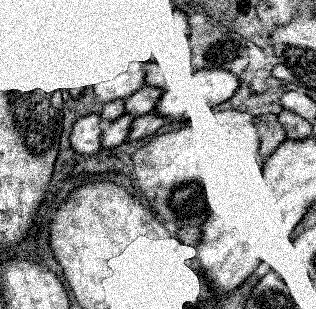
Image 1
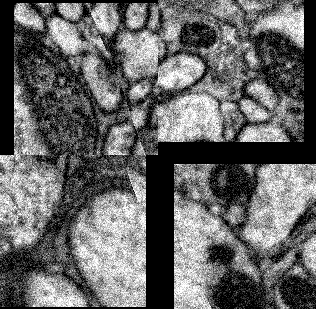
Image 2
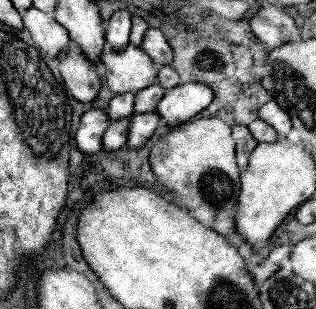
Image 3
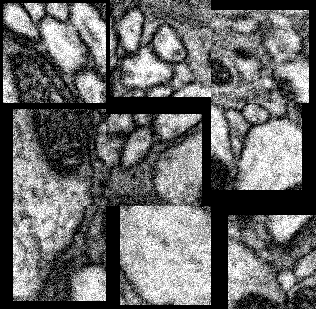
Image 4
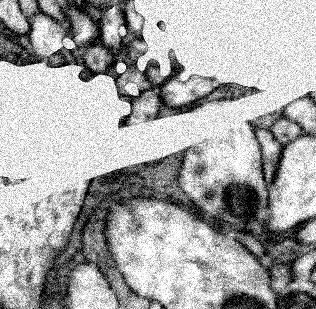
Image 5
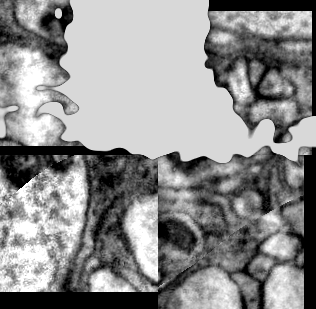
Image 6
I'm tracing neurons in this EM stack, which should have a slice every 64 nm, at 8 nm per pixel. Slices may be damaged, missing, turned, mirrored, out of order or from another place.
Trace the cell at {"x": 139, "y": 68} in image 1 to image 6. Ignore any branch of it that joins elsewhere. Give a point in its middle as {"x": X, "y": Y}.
{"x": 264, "y": 112}

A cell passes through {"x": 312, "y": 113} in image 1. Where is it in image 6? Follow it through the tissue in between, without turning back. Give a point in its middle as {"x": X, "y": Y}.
{"x": 284, "y": 246}

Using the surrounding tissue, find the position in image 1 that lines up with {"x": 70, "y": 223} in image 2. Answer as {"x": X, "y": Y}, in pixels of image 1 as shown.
{"x": 59, "y": 226}

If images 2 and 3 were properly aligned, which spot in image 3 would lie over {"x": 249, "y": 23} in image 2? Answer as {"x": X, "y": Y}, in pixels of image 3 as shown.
{"x": 258, "y": 48}

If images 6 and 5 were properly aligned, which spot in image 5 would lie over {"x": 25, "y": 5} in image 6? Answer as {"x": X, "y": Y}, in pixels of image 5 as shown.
{"x": 194, "y": 178}

